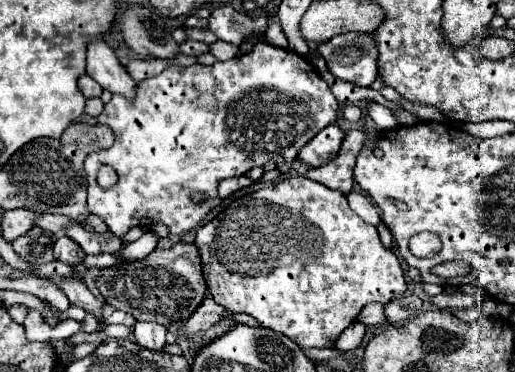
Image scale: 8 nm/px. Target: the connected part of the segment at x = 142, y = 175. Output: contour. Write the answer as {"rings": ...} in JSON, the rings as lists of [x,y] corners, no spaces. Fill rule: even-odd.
{"rings":[[[255,44],[253,50],[249,54],[239,54],[227,62],[215,62],[213,66],[203,66],[203,64],[193,64],[193,66],[169,66],[165,68],[159,76],[153,76],[153,78],[147,78],[143,80],[139,86],[137,86],[137,98],[135,102],[129,102],[127,98],[123,96],[113,96],[113,100],[109,104],[105,104],[105,110],[99,114],[97,118],[97,124],[105,124],[113,130],[115,134],[115,144],[109,148],[109,150],[101,150],[101,152],[93,152],[85,158],[85,172],[87,172],[87,202],[89,202],[89,210],[91,214],[97,214],[105,220],[105,224],[109,226],[109,230],[115,234],[115,236],[123,236],[127,234],[133,226],[141,226],[141,228],[149,228],[153,222],[163,222],[169,226],[171,234],[183,234],[183,232],[189,232],[191,228],[195,228],[213,208],[217,208],[221,204],[221,198],[217,194],[217,186],[223,178],[233,178],[233,176],[243,176],[247,174],[251,168],[255,166],[263,166],[267,162],[293,162],[297,158],[297,154],[301,152],[301,148],[313,138],[317,136],[319,130],[323,130],[325,126],[333,124],[337,120],[337,110],[339,110],[339,102],[337,98],[333,96],[329,84],[317,74],[317,70],[313,68],[313,62],[309,62],[305,56],[299,56],[287,48],[277,48],[277,46],[271,46],[271,44]],[[99,164],[105,164],[105,166],[111,166],[115,172],[117,172],[117,184],[111,186],[111,188],[101,188],[97,184],[97,170],[99,170]],[[193,192],[205,192],[209,194],[209,200],[201,202],[201,204],[195,204],[191,200],[191,194]]]}

